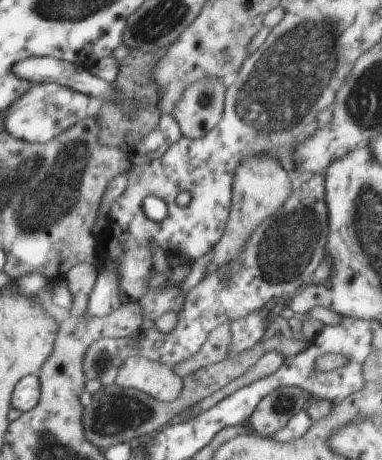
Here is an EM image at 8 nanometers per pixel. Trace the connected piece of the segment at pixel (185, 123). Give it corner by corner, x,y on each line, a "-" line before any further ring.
204,77
187,86
171,113
182,137
202,138
221,121
225,90
223,80
216,77

